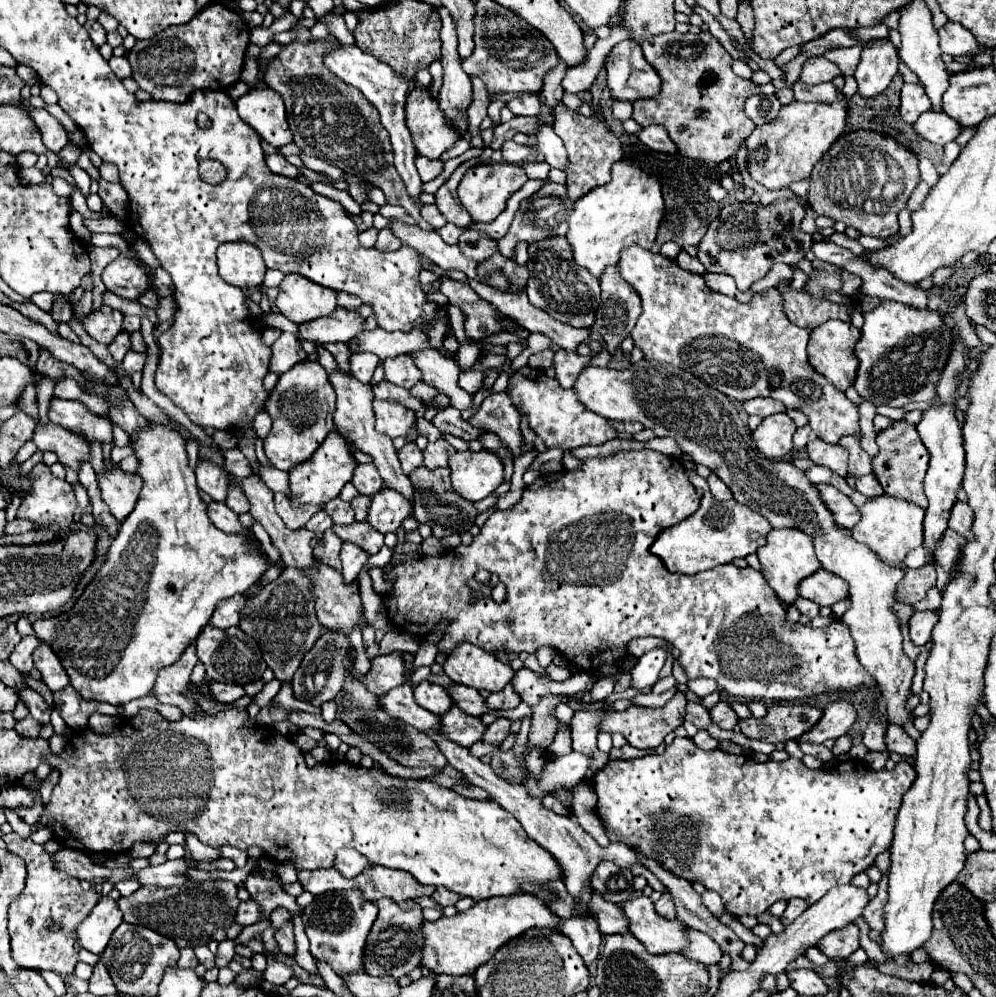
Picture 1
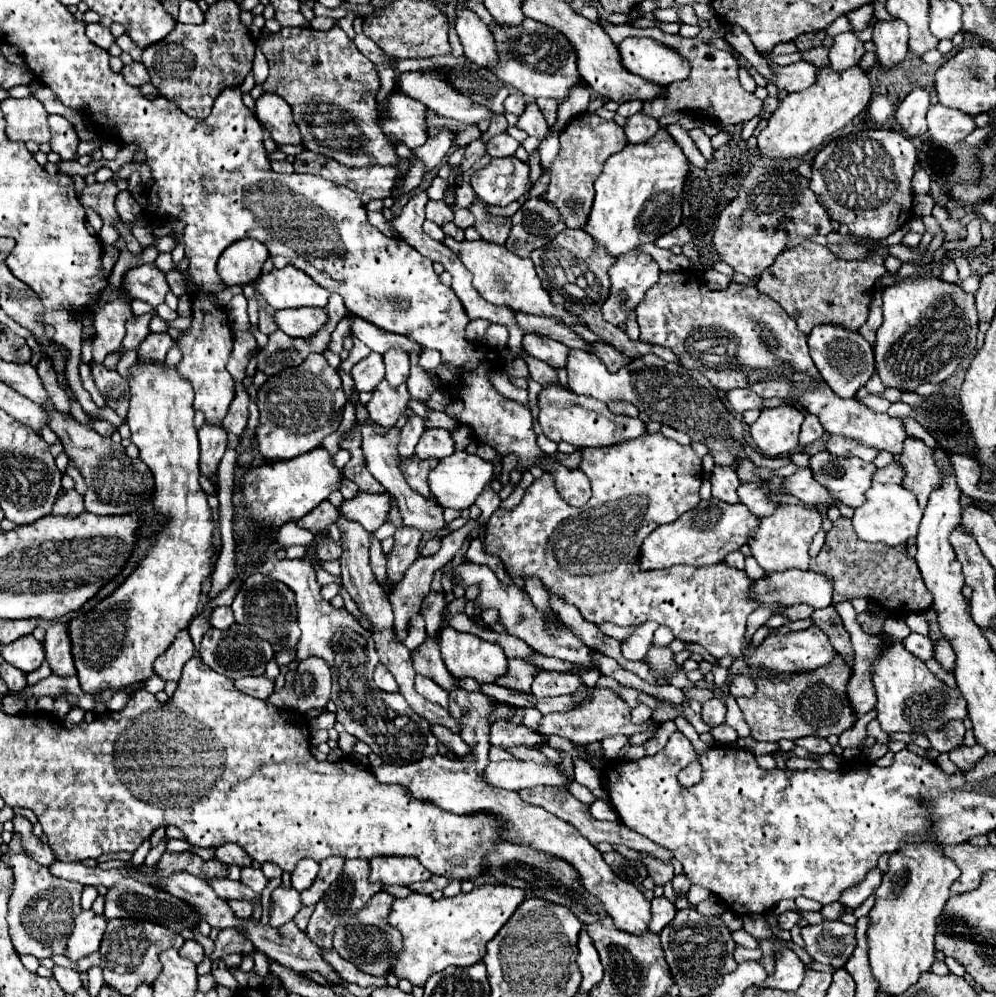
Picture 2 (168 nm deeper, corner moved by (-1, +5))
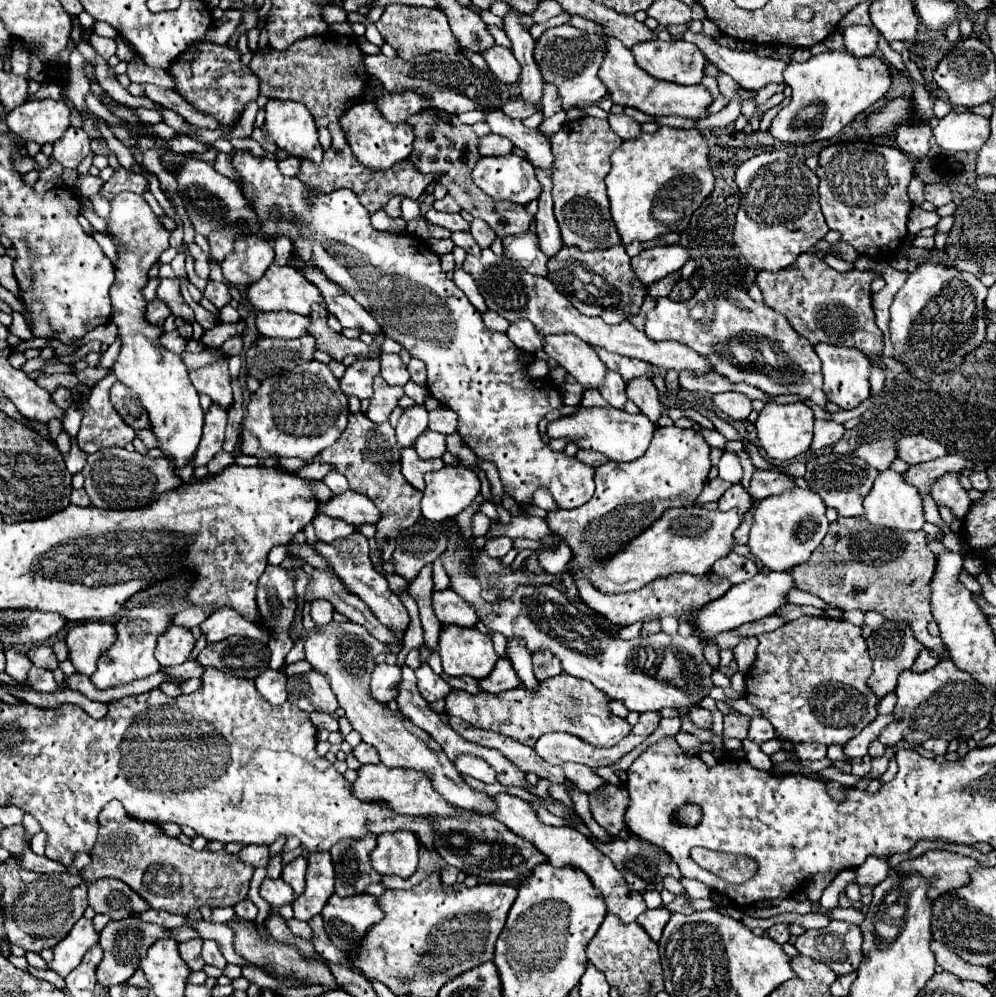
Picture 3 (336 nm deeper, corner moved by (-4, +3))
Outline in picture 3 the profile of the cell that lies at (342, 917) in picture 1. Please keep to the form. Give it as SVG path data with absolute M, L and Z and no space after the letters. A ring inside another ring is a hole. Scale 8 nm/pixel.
M361 839L361 843L337 843L337 847L333 847L335 891L339 897L361 895L369 885L381 883L381 875L373 871L369 861L373 849L375 839Z

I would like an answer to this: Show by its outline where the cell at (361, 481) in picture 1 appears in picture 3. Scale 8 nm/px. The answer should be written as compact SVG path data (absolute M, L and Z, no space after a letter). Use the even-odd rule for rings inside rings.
M351 413L347 429L341 433L341 439L337 439L333 447L327 447L325 451L321 451L321 459L325 463L335 465L337 471L347 477L349 489L355 493L367 495L381 511L381 521L375 525L377 527L375 539L381 545L385 561L389 561L393 555L397 535L403 529L411 527L421 515L419 511L421 491L405 483L405 477L401 475L399 457L401 457L401 445L395 439L395 429L389 423L375 425L363 413L357 413L357 415Z

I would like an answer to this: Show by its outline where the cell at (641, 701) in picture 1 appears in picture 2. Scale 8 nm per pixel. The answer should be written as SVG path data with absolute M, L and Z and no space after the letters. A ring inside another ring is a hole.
M693 687L689 689L683 689L683 691L688 702L696 700L702 704L714 697L713 692L707 688Z

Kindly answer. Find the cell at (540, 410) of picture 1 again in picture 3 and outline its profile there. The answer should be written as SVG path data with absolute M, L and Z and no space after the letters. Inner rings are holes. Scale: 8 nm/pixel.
M581 405L577 407L575 413L551 421L547 427L547 435L551 439L563 437L569 443L577 445L579 449L599 451L613 461L633 461L641 457L651 443L653 431L655 431L655 425L649 419L645 419L645 415L641 413L629 415L615 407L581 407Z

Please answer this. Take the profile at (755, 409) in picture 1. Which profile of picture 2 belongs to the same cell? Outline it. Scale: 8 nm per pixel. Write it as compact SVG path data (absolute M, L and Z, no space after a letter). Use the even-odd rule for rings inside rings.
M730 389L726 391L726 399L738 415L748 409L758 409L762 405L762 399L750 389Z

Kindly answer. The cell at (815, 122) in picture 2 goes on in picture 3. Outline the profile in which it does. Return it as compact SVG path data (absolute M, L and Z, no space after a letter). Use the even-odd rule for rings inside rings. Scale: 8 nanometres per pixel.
M843 49L813 55L805 63L791 63L785 69L785 83L793 89L791 101L773 119L767 133L785 143L807 145L837 135L859 113L869 109L887 93L891 77L887 63L883 63L879 57L871 55L865 59L857 59Z

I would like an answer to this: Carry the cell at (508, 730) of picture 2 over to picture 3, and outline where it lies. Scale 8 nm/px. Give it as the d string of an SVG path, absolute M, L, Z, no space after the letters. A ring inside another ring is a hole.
M643 713L641 715L641 721L633 727L633 731L619 743L619 745L613 745L613 747L609 748L599 748L599 747L591 747L585 741L581 741L581 739L577 739L575 735L569 735L569 733L547 733L547 735L541 735L539 739L537 739L537 743L535 743L535 751L547 761L547 763L551 763L551 765L561 765L561 763L565 762L573 762L580 763L583 765L587 765L589 767L601 767L601 765L613 765L617 759L621 759L625 753L629 753L629 751L633 751L639 743L643 743L653 731L655 731L655 727L657 727L657 723L659 723L659 715L657 713ZM643 717L647 717L647 719L643 719ZM647 727L647 729L645 729ZM637 729L645 729L643 733L637 733Z

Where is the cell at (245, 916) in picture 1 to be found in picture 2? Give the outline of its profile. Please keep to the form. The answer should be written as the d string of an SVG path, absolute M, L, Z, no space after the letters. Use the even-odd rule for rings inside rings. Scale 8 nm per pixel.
M230 901L228 905L230 905L230 909L234 911L236 917L242 917L242 919L250 919L252 917L252 909L254 907L248 901Z

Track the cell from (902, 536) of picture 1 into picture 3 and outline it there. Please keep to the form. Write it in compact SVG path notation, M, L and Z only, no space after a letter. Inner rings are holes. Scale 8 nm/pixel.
M883 471L875 479L873 489L865 497L865 519L871 525L885 527L885 529L895 529L895 531L919 531L925 525L923 517L923 499L915 487L909 487L899 473L895 471Z

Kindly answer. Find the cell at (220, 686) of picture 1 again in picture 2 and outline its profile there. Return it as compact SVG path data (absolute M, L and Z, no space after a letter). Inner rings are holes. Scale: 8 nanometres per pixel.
M266 675L260 677L244 677L236 681L236 687L246 693L252 695L256 699L268 699L274 693L274 679L268 679Z

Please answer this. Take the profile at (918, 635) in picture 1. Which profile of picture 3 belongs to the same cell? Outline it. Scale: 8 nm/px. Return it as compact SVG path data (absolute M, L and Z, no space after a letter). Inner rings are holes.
M923 649L923 651L919 653L919 657L915 659L911 671L917 671L917 673L921 673L921 671L929 671L929 669L933 669L937 663L939 663L939 659L933 657L929 649Z

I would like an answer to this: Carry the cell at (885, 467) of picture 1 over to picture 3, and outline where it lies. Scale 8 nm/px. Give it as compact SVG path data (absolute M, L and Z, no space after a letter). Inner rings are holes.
M955 471L937 477L931 483L929 495L937 505L949 507L957 519L963 519L969 513L969 507L973 505L967 491L959 483L959 473L955 473Z

